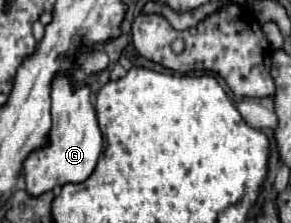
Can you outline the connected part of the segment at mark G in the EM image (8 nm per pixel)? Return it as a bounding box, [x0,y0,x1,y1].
[23,73,103,195]

